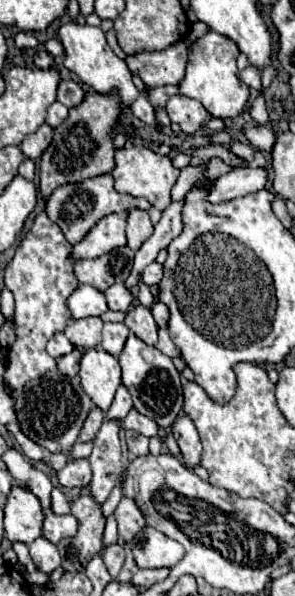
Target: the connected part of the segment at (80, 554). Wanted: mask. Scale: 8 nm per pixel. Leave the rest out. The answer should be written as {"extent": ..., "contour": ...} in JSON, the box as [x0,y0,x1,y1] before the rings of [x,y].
{"extent":[57,495,105,571],"contour":[[[81,495],[71,501],[71,513],[79,521],[79,531],[75,537],[67,537],[57,543],[61,553],[61,567],[65,571],[85,571],[87,563],[101,553],[105,517],[101,505],[97,505],[89,495]]]}

